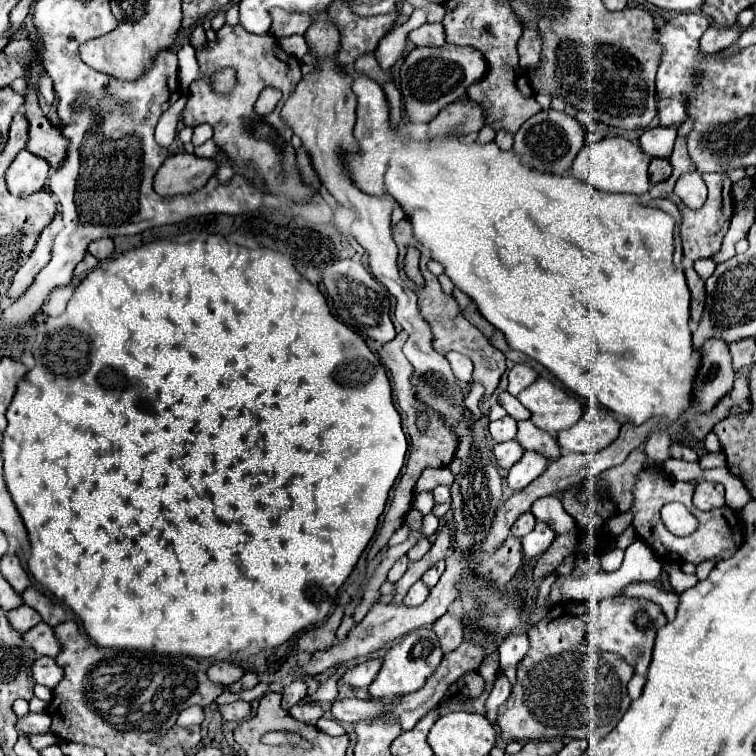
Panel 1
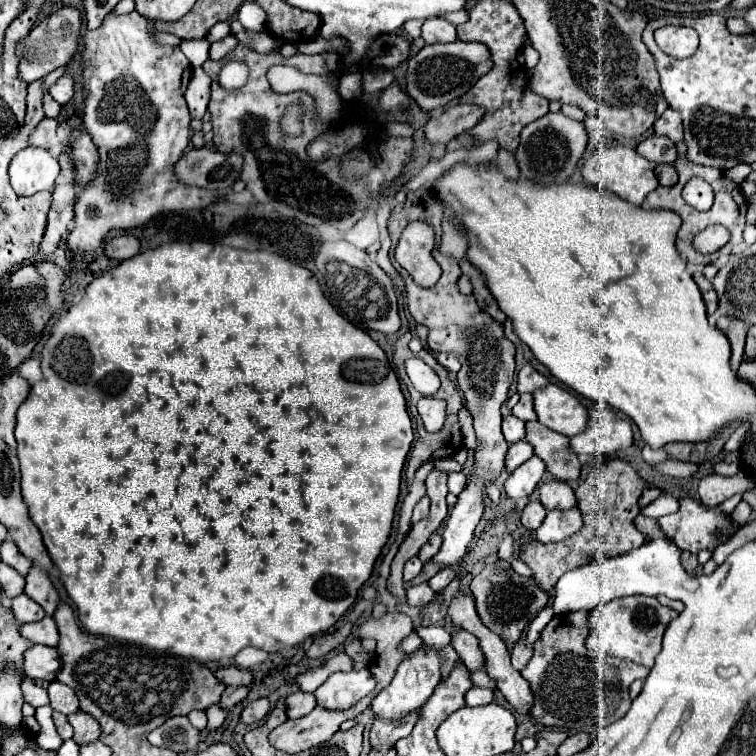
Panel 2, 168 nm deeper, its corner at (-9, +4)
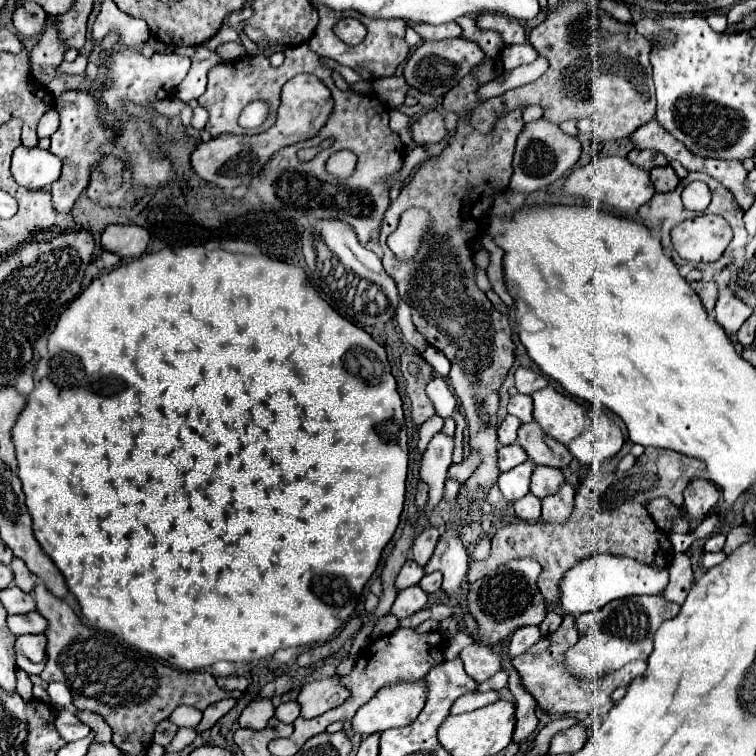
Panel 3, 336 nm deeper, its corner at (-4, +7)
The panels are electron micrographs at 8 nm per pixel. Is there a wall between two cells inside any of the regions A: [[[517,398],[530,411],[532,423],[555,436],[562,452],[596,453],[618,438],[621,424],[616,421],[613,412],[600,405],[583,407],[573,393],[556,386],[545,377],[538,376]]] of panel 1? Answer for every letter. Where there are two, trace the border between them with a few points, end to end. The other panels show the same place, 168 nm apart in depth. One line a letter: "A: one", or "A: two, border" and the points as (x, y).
A: two, border (583, 407), (579, 418), (570, 426), (561, 429), (555, 436)

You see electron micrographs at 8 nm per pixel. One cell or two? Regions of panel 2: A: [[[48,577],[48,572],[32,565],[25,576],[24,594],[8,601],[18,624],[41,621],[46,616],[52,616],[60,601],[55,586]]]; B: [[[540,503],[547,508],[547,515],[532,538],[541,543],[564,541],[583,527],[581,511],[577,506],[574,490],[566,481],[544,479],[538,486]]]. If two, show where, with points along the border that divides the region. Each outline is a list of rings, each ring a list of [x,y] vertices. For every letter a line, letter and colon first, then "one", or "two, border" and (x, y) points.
A: two, border (23, 594), (32, 598), (46, 615)
B: two, border (575, 506), (567, 509), (551, 508), (548, 510)

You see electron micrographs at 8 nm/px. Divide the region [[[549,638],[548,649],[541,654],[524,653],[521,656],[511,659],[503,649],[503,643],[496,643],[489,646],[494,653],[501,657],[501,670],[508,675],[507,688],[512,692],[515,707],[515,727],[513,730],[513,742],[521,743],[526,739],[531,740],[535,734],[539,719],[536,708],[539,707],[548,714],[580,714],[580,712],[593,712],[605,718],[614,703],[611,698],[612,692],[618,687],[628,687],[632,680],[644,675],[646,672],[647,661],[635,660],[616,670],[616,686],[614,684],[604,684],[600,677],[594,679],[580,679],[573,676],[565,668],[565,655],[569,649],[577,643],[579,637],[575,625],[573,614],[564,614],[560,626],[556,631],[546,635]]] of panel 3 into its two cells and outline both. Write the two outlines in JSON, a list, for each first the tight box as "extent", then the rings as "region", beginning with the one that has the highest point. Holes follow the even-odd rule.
[{"extent":[511,614,647,718],"region":[[[564,614],[556,631],[546,636],[549,638],[549,645],[545,652],[541,654],[524,653],[511,659],[511,664],[518,670],[523,686],[527,688],[531,696],[534,696],[537,707],[548,714],[574,716],[574,714],[580,714],[580,712],[593,712],[605,718],[614,706],[611,698],[612,692],[618,687],[628,687],[632,680],[646,672],[647,661],[635,660],[616,670],[616,686],[614,684],[604,684],[604,680],[600,677],[580,679],[580,677],[573,676],[565,668],[566,652],[577,643],[577,637],[579,637],[573,614]]]},{"extent":[489,643,539,743],"region":[[[503,643],[489,646],[494,653],[501,657],[501,670],[508,675],[507,688],[512,692],[515,707],[515,727],[513,730],[513,742],[521,743],[526,739],[531,740],[535,734],[539,719],[536,714],[537,702],[523,686],[518,670],[511,664],[511,657],[503,649]]]}]

